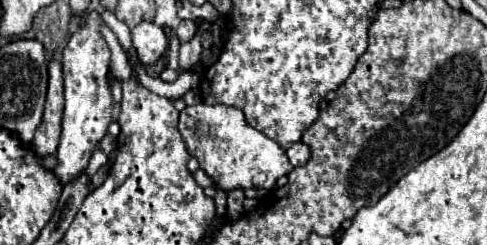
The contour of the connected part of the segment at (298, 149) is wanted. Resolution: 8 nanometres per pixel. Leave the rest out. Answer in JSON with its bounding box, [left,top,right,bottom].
[287,142,309,166]

